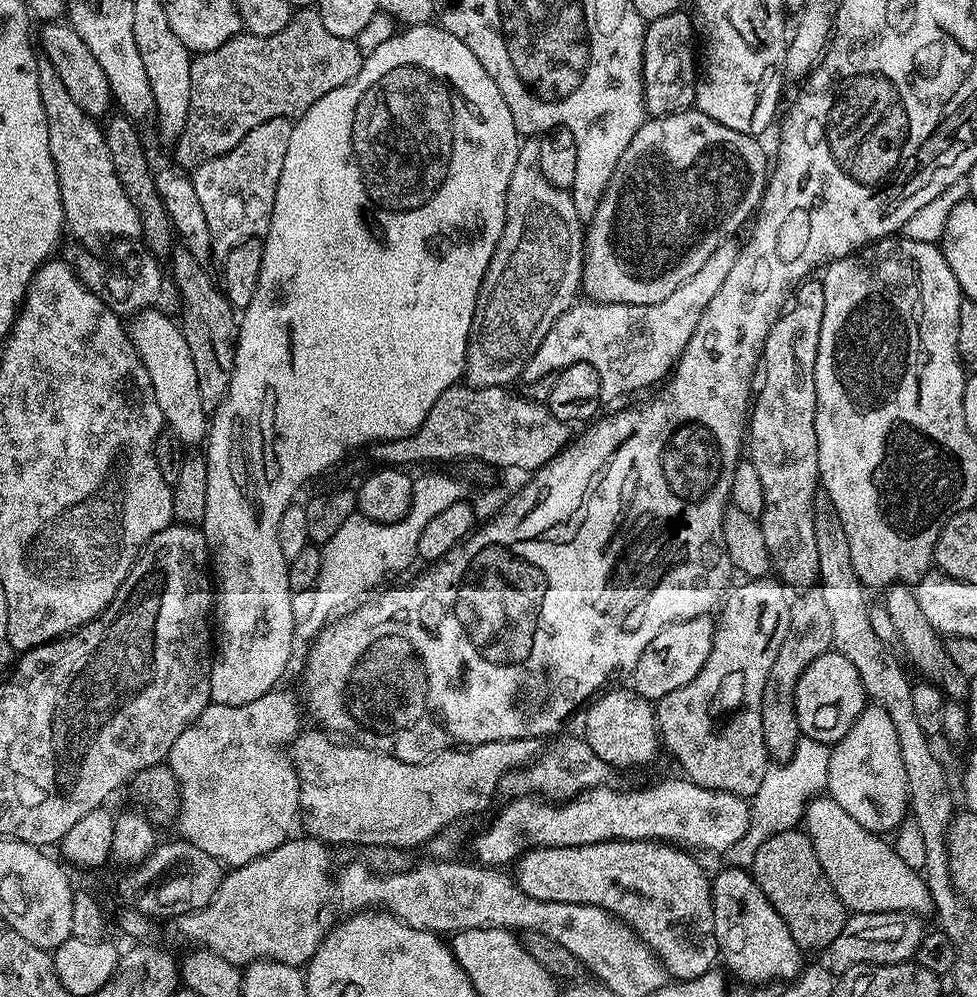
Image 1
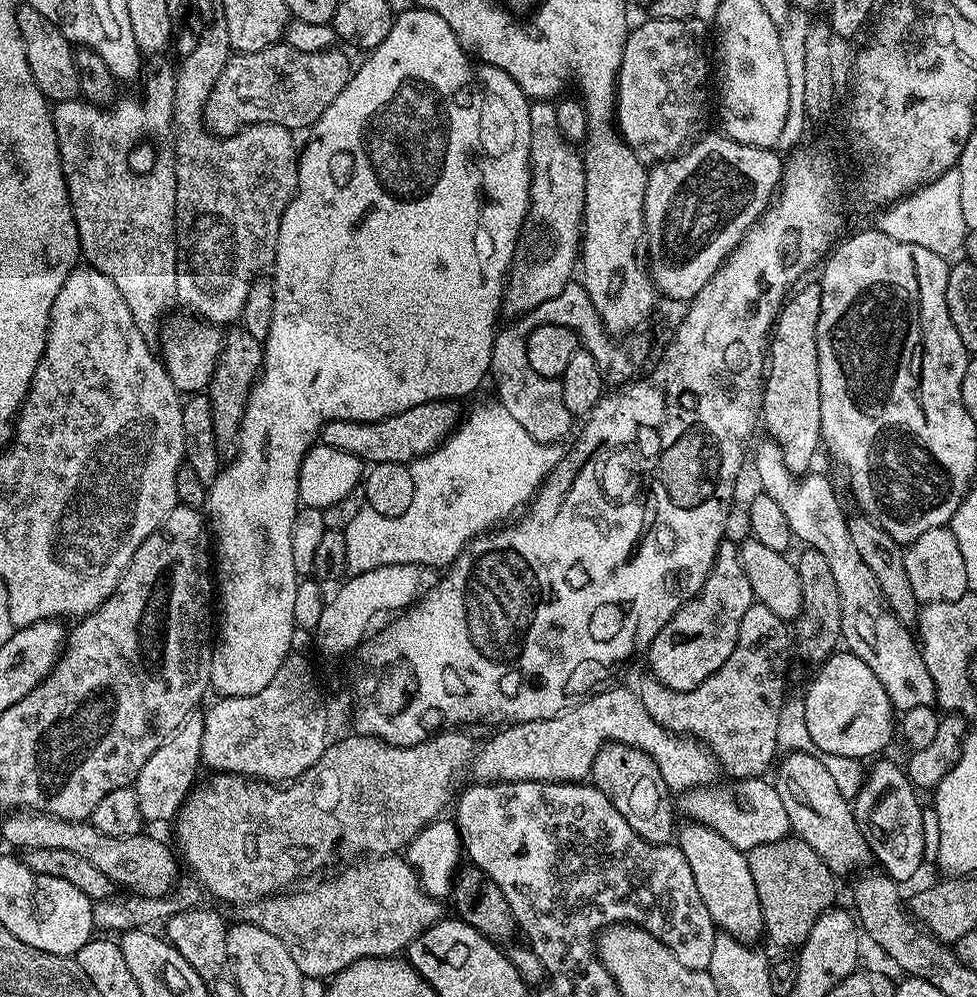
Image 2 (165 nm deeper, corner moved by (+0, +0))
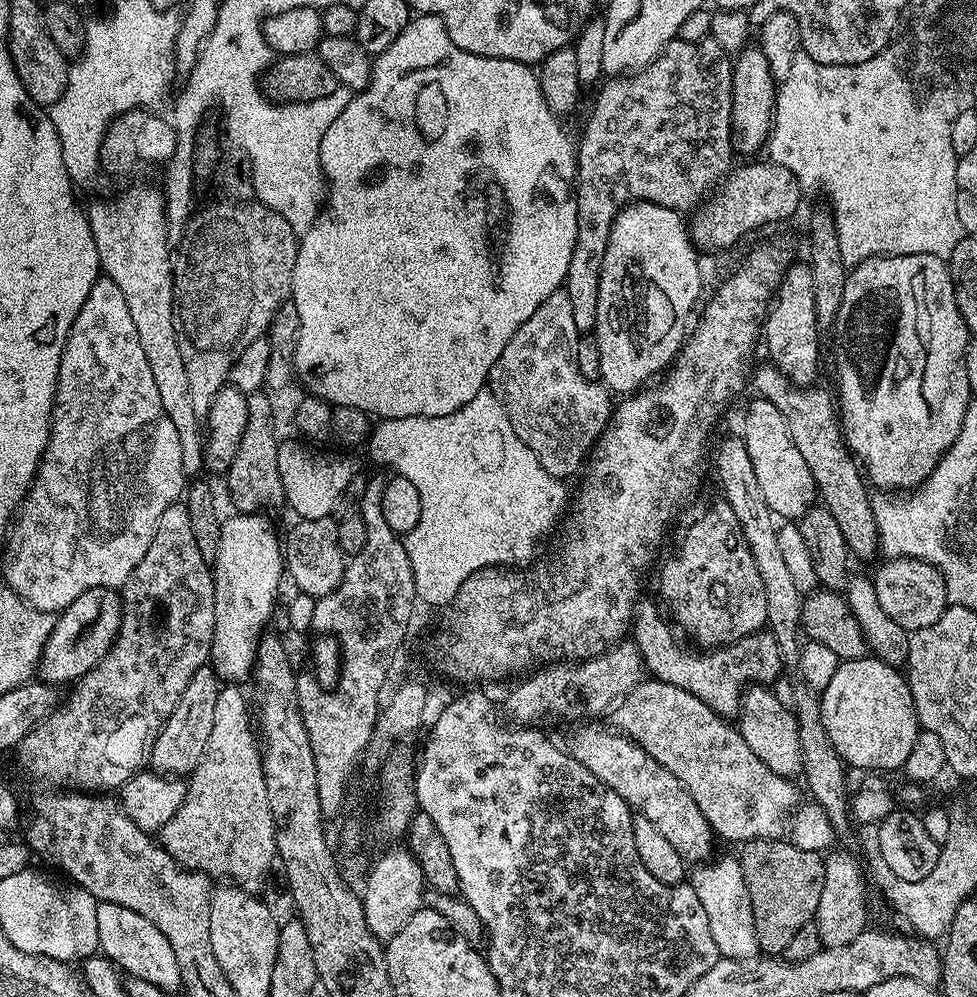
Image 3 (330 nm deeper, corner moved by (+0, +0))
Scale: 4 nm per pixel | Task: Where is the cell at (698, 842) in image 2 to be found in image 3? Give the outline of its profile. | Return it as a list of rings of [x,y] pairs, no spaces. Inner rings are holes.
[[[596,722],[584,723],[588,724],[582,725],[572,736],[572,757],[582,762],[582,766],[586,766],[594,778],[614,790],[614,794],[621,796],[635,813],[654,822],[654,826],[658,826],[658,831],[671,842],[674,850],[678,850],[684,861],[707,861],[713,855],[714,833],[702,810],[698,810],[698,802],[690,798],[686,786],[682,786],[682,782],[678,782],[678,778],[674,778],[666,766],[650,758],[650,754],[646,754],[646,750],[642,750],[642,746],[635,744],[628,736],[616,730],[607,732],[606,729],[599,728]]]

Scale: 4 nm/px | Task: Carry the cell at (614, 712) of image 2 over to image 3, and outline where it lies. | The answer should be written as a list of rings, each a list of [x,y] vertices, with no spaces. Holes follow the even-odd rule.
[[[645,678],[615,705],[615,712],[615,727],[635,744],[640,744],[642,750],[650,754],[650,758],[666,766],[666,770],[670,770],[670,774],[674,774],[674,778],[678,778],[678,782],[686,786],[690,798],[698,802],[698,810],[702,810],[706,822],[719,839],[721,836],[724,840],[747,842],[779,840],[785,835],[786,825],[802,800],[792,785],[795,783],[789,777],[774,774],[774,770],[770,770],[770,766],[766,766],[766,762],[762,762],[762,758],[758,758],[758,754],[754,754],[754,750],[746,746],[739,731],[733,725],[731,728],[728,725],[731,723],[725,717],[710,710],[710,706],[706,706],[702,698],[694,698],[694,694],[678,690],[678,686],[673,684]]]

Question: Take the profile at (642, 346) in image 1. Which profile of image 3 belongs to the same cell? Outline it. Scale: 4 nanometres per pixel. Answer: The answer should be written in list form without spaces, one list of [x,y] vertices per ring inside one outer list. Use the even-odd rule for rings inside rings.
[[[548,304],[538,306],[526,322],[506,342],[506,350],[494,362],[488,375],[490,391],[500,400],[501,406],[510,418],[510,426],[514,426],[514,434],[522,438],[524,445],[538,458],[538,462],[551,476],[569,478],[576,471],[585,467],[586,457],[596,444],[596,439],[608,427],[608,419],[612,417],[613,397],[603,383],[588,380],[582,370],[578,370],[578,342],[582,333],[574,326],[574,314],[561,311],[560,320],[556,316],[544,316],[550,310]]]

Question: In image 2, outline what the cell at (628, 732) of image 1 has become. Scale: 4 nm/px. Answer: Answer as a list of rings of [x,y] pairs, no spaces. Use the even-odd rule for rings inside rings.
[[[606,744],[598,758],[594,758],[590,780],[598,790],[602,790],[602,794],[606,794],[606,798],[610,798],[614,810],[618,810],[618,814],[630,822],[630,830],[634,830],[634,834],[651,844],[673,843],[674,800],[666,786],[666,778],[662,778],[662,770],[658,770],[650,754],[634,746]]]

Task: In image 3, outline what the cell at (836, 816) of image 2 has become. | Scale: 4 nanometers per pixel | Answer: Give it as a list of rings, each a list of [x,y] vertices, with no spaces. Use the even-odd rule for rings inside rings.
[[[753,684],[745,687],[740,700],[740,715],[738,717],[740,737],[774,770],[774,774],[796,778],[802,772],[802,746],[798,746],[798,722],[795,711],[791,707],[778,702],[771,687]]]

